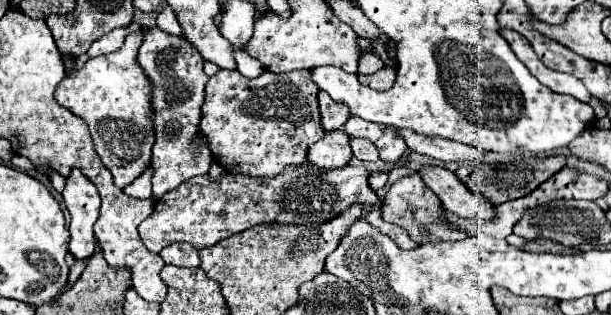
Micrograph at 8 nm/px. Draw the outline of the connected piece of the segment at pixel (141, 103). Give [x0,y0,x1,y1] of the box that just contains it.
[54,31,154,189]

